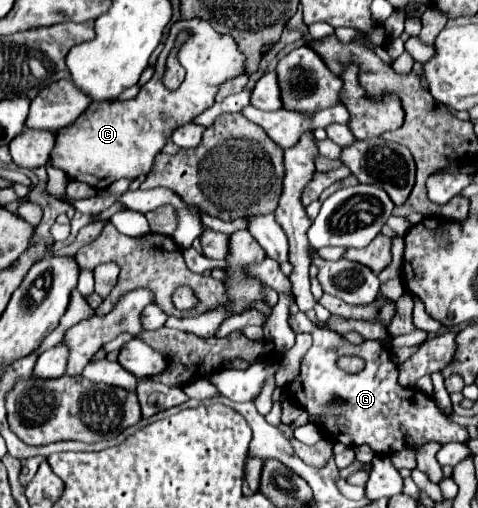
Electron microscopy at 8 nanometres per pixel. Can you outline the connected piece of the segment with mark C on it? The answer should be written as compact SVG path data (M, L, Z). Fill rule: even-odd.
M180 20L172 26L164 52L158 58L156 74L150 82L138 92L136 98L126 102L92 102L86 112L70 126L58 132L56 146L50 154L56 168L62 168L68 178L76 178L78 182L86 182L92 188L104 184L112 184L120 178L134 180L146 172L150 172L154 164L154 156L166 144L170 132L174 128L192 122L194 116L208 110L214 104L214 98L220 90L220 84L232 80L246 72L246 56L238 52L238 44L228 34L218 34L204 20ZM182 30L190 30L190 38L180 46L176 58L180 66L186 70L184 82L176 90L168 90L162 82L166 70L166 52L174 48L176 36ZM170 114L170 120L168 116Z

